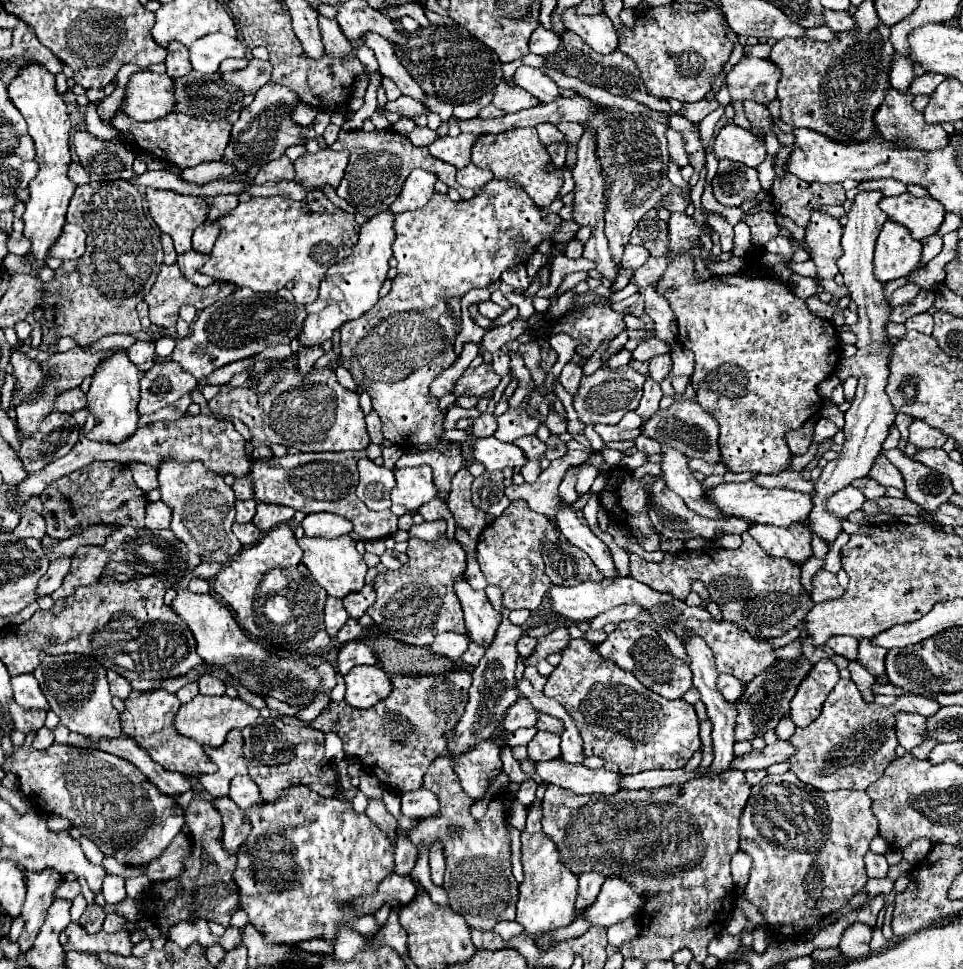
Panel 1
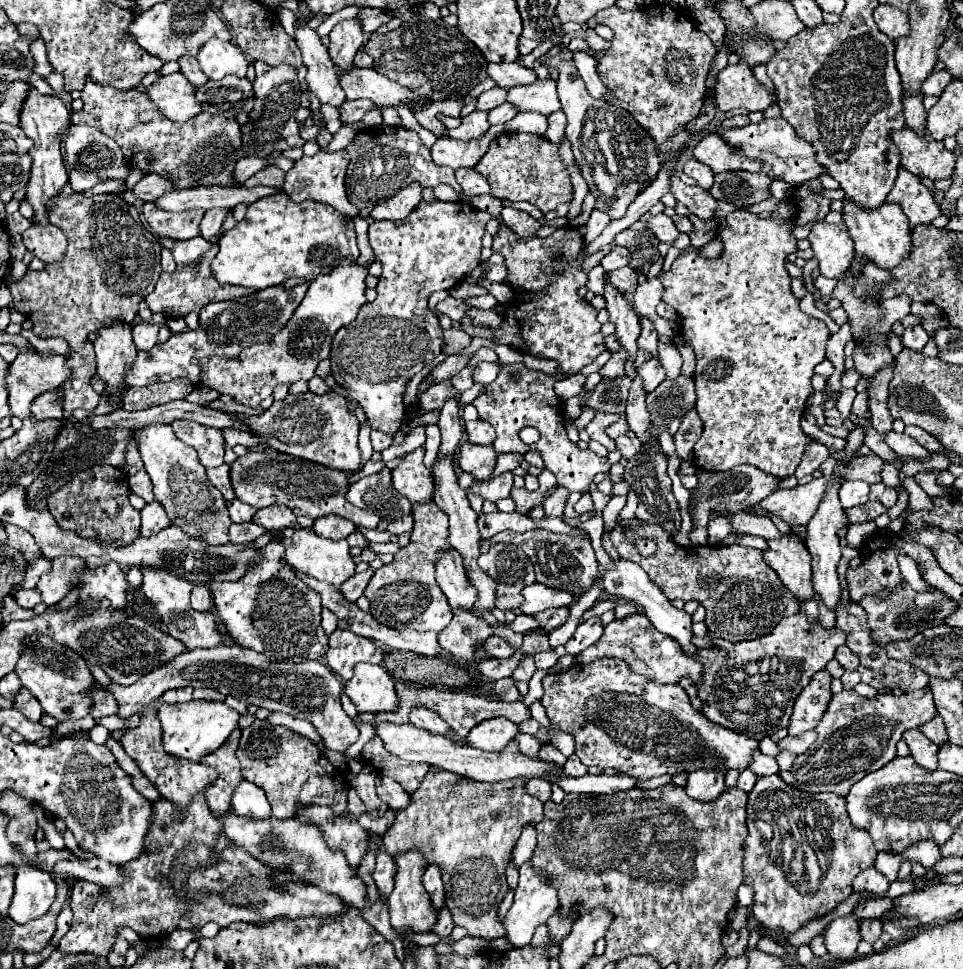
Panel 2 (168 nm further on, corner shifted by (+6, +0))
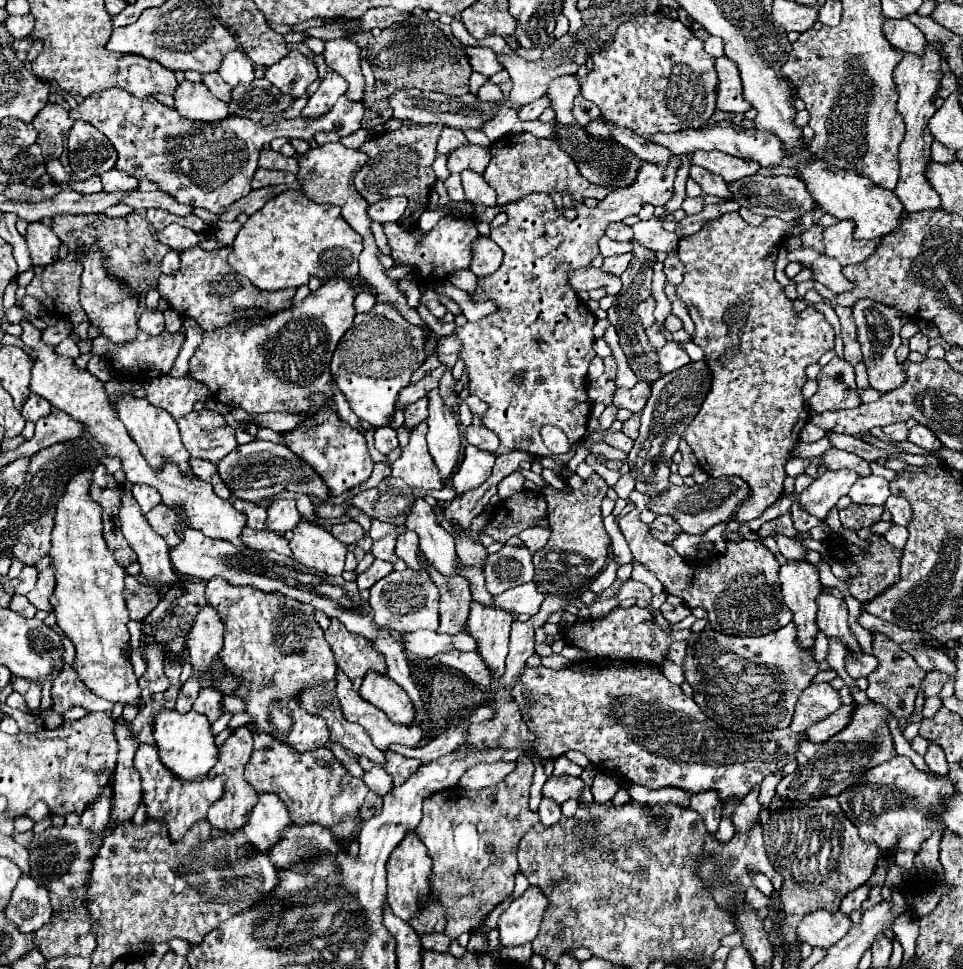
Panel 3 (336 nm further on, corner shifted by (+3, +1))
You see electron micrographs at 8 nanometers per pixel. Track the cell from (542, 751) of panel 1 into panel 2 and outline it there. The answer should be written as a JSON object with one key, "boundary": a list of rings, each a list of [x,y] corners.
{"boundary":[[[546,744],[546,746],[542,746],[542,750],[540,750],[540,760],[542,760],[542,762],[558,764],[558,768],[562,768],[568,758],[566,758],[558,748],[554,748],[552,744]]]}

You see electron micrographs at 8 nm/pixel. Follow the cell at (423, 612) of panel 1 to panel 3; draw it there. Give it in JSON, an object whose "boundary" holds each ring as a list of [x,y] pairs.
{"boundary":[[[419,555],[419,563],[421,563],[419,571],[413,571],[411,567],[407,567],[405,571],[391,571],[387,577],[379,579],[371,587],[369,605],[373,607],[375,621],[379,625],[389,625],[391,629],[397,629],[403,633],[411,633],[417,629],[437,631],[439,627],[439,589],[429,577],[423,555]]]}

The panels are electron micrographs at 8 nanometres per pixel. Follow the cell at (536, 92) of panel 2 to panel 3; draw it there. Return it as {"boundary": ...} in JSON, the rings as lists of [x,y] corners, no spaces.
{"boundary":[[[563,75],[559,79],[551,81],[551,87],[547,89],[547,97],[551,99],[551,107],[557,113],[557,121],[563,123],[563,127],[571,127],[575,121],[571,115],[573,99],[579,95],[579,81],[571,75]]]}

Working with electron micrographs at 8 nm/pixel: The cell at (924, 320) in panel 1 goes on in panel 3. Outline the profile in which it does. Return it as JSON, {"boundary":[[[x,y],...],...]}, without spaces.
{"boundary":[[[917,333],[909,339],[909,347],[911,351],[919,351],[919,353],[927,353],[929,349],[929,339],[923,335],[923,333]]]}

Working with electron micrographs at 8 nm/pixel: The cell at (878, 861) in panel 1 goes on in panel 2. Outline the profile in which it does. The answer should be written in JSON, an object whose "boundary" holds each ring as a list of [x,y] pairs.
{"boundary":[[[866,868],[854,882],[852,882],[852,890],[854,894],[862,892],[862,890],[868,890],[868,892],[874,892],[874,894],[884,894],[888,890],[890,882],[876,870],[876,868]]]}

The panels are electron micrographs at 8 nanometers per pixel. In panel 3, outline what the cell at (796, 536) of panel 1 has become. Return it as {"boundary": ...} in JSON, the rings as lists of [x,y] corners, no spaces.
{"boundary":[[[787,561],[779,569],[783,601],[793,611],[793,623],[797,627],[797,639],[803,647],[813,647],[817,635],[817,603],[815,597],[821,591],[819,571],[809,561]]]}

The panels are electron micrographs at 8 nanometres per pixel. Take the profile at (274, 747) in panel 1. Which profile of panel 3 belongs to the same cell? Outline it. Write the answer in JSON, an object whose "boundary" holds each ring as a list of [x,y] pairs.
{"boundary":[[[253,735],[253,753],[245,767],[245,779],[255,791],[279,795],[293,823],[321,823],[339,839],[351,837],[359,825],[359,809],[367,795],[363,779],[349,775],[329,747],[299,755],[299,751],[291,751],[287,743],[279,743],[271,735]]]}

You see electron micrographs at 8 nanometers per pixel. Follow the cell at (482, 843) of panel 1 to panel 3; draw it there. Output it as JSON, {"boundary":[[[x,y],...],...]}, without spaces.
{"boundary":[[[521,755],[517,759],[517,767],[499,783],[479,789],[467,791],[451,787],[447,791],[437,791],[423,803],[423,819],[415,833],[425,843],[429,857],[433,859],[433,875],[431,875],[431,897],[437,897],[447,907],[447,929],[445,935],[449,939],[457,939],[463,931],[477,929],[483,919],[507,897],[513,893],[513,877],[519,867],[517,863],[517,845],[521,837],[539,823],[539,815],[529,809],[529,787],[533,783],[533,763],[529,757]]]}

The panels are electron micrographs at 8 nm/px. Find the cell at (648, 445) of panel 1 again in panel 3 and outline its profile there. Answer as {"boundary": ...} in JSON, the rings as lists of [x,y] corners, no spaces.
{"boundary":[[[607,431],[607,433],[605,433],[605,441],[607,441],[607,445],[611,445],[611,447],[615,447],[615,449],[621,449],[621,451],[625,451],[625,453],[629,453],[631,447],[633,447],[633,439],[627,437],[627,435],[621,433],[621,431],[617,431],[617,433]]]}

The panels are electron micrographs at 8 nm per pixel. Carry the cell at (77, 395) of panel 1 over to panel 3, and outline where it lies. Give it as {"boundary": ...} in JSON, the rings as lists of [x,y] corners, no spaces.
{"boundary":[[[31,393],[29,399],[27,399],[27,403],[25,403],[23,409],[21,409],[21,415],[23,415],[25,419],[39,421],[41,417],[47,417],[47,415],[51,413],[51,409],[53,409],[53,407],[51,407],[51,403],[49,403],[47,399]]]}

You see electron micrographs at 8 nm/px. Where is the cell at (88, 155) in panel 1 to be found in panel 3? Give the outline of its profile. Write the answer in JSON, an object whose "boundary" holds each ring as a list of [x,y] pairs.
{"boundary":[[[75,121],[69,131],[69,165],[79,181],[101,175],[115,167],[117,151],[111,141],[91,123]]]}

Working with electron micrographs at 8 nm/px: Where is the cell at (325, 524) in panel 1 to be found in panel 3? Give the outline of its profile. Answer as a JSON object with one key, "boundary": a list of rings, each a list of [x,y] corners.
{"boundary":[[[347,521],[347,523],[337,523],[337,525],[331,525],[331,535],[335,535],[339,541],[343,541],[345,545],[351,545],[351,543],[357,543],[361,537],[363,537],[363,529],[359,523],[355,521]]]}

